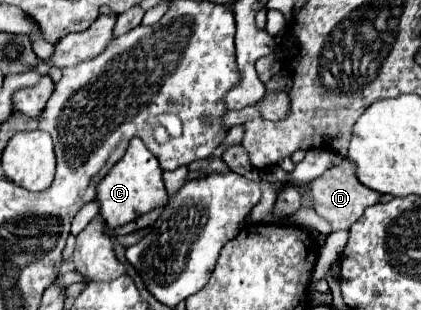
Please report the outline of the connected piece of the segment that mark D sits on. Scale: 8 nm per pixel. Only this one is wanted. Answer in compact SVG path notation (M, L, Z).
M343 161L341 165L335 165L327 169L321 177L317 177L313 183L309 183L311 197L313 197L313 209L317 215L321 215L325 221L329 221L333 231L339 229L351 229L351 225L363 215L365 207L375 205L381 201L381 195L363 187L355 177L355 165L351 161Z

